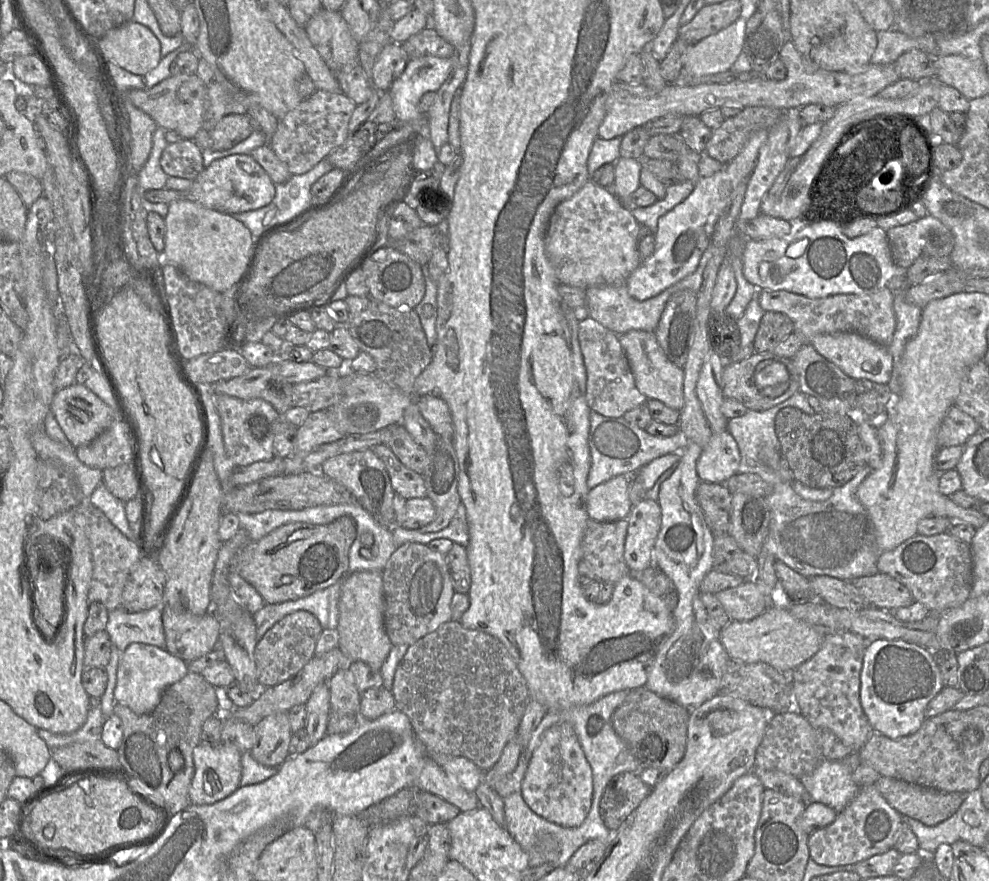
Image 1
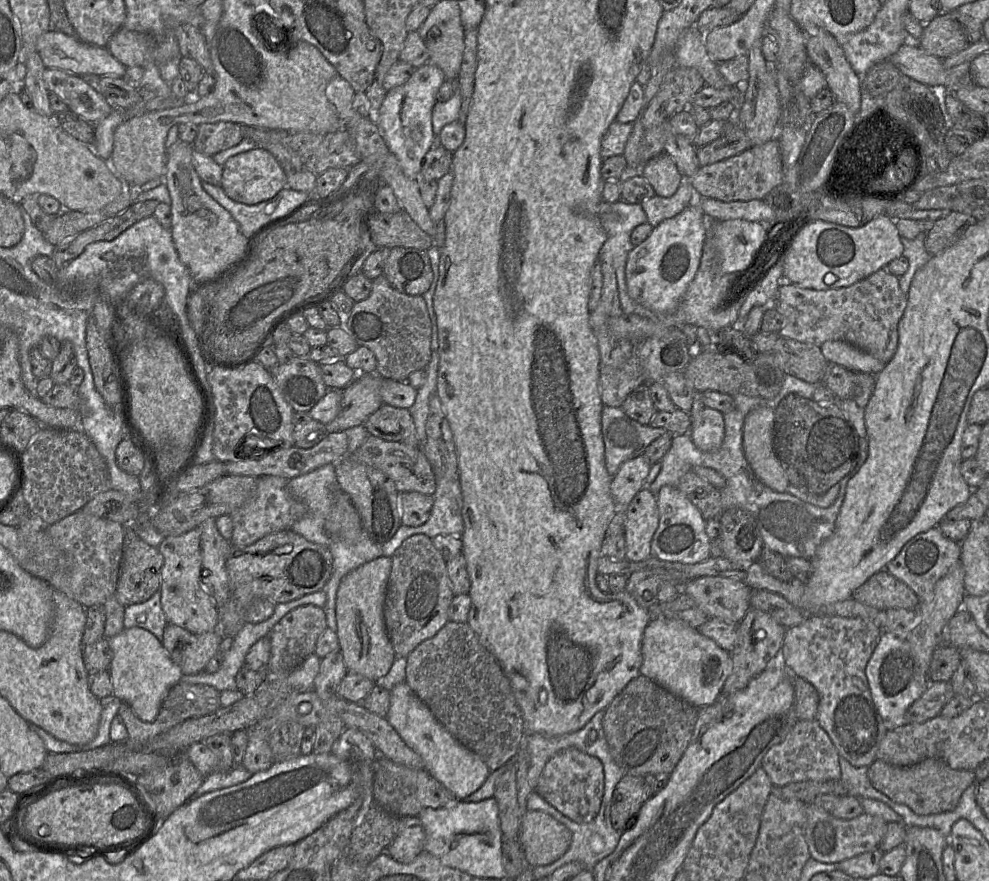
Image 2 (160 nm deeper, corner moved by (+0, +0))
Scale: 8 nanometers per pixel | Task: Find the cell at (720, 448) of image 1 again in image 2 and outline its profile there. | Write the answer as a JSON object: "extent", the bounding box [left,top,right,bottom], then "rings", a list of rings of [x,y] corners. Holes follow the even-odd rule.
{"extent":[690,407,725,452],"rings":[[[704,407],[691,421],[690,436],[695,446],[711,452],[720,448],[725,434],[723,414],[715,409]]]}

